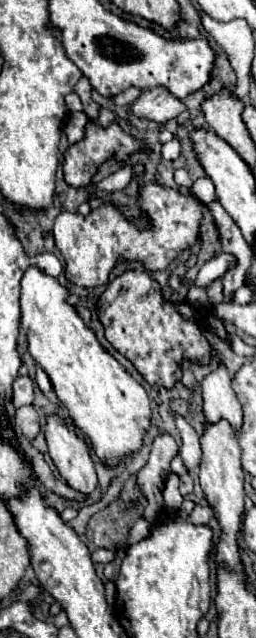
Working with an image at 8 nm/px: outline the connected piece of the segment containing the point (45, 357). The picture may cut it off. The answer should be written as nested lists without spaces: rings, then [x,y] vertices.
[[[28,267],[20,281],[20,309],[22,331],[28,337],[28,351],[34,361],[48,373],[58,399],[66,405],[70,421],[80,427],[92,441],[92,447],[100,459],[110,467],[120,461],[122,455],[130,455],[142,447],[142,437],[150,425],[150,401],[144,387],[100,345],[94,331],[84,323],[74,305],[68,303],[70,291],[56,279],[46,275],[38,267]]]

